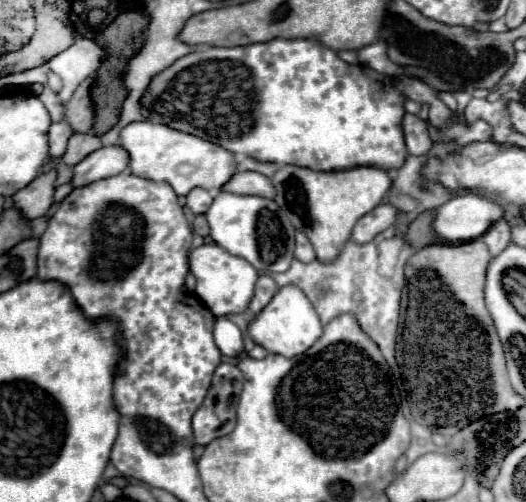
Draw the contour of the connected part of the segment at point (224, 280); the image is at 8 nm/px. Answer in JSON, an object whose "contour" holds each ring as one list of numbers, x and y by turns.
{"contour":[[215,243,201,245,201,247,193,249,189,255,189,263,191,263,191,273,197,279,195,293,211,309,211,313,215,317,225,317,231,313,243,313,249,307,249,303,253,299,255,283,259,279,259,273,251,263,247,263,241,257,225,253]]}

